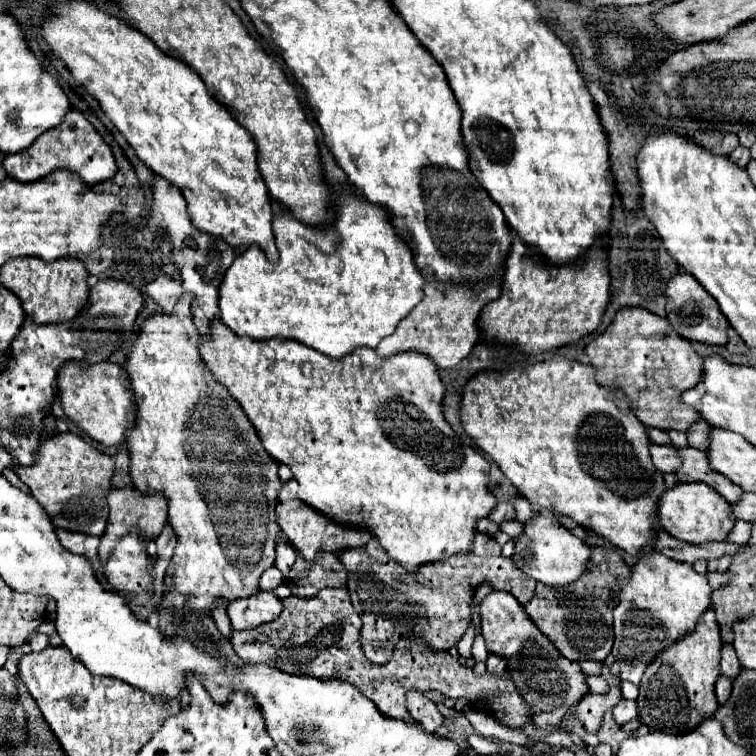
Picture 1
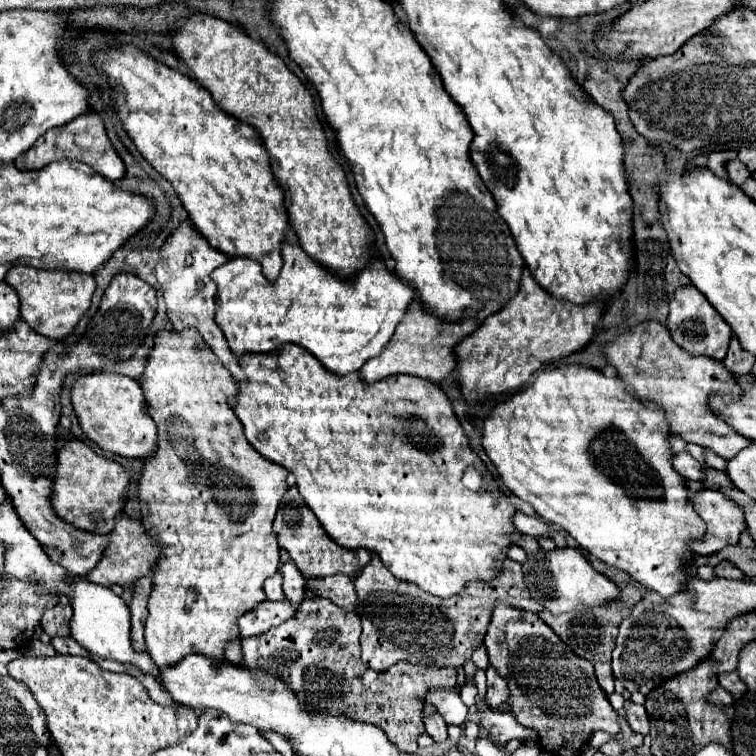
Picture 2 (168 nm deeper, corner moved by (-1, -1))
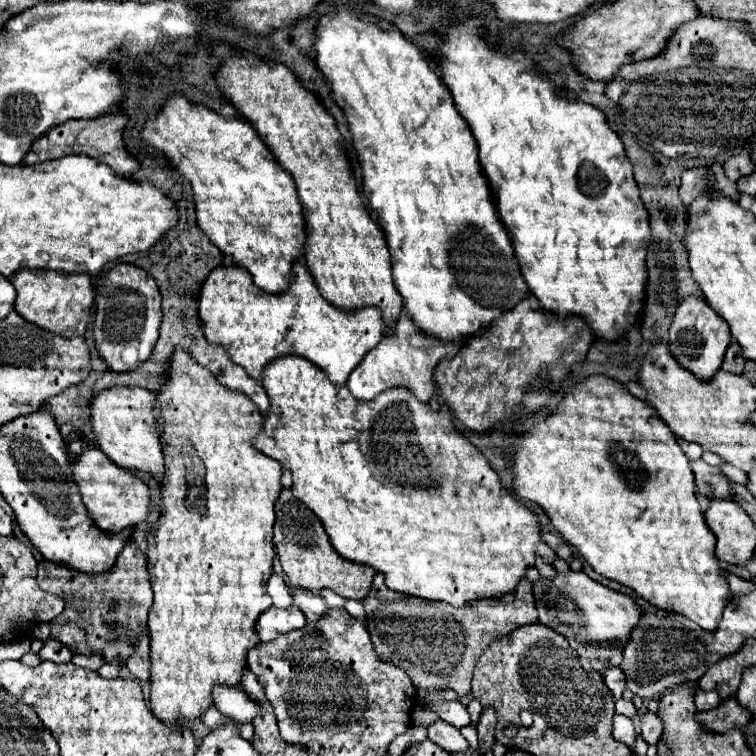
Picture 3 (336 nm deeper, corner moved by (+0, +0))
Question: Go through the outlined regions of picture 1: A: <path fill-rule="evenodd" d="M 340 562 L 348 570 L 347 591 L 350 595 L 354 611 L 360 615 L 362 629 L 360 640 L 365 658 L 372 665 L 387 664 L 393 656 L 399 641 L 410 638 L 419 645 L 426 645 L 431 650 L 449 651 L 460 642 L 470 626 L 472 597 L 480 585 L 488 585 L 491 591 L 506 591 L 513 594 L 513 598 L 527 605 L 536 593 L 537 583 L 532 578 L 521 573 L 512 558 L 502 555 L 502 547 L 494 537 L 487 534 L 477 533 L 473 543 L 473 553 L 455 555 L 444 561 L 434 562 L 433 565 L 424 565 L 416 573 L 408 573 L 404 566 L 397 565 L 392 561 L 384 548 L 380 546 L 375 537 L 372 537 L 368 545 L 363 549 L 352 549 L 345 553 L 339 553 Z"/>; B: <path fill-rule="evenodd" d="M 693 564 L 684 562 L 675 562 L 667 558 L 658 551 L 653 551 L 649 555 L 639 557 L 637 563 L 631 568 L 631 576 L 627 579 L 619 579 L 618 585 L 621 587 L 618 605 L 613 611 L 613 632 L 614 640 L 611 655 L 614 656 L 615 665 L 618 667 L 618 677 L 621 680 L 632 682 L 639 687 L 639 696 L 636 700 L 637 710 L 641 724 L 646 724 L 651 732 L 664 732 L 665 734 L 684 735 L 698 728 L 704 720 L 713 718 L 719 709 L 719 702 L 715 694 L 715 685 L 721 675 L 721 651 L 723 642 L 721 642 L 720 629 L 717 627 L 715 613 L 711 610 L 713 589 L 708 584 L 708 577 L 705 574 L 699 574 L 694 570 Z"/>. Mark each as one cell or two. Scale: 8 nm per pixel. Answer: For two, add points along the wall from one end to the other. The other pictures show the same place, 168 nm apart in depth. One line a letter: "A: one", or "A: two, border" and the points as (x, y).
A: one
B: two, border (710, 609), (698, 619), (698, 623), (690, 632), (666, 648), (645, 668), (639, 686)

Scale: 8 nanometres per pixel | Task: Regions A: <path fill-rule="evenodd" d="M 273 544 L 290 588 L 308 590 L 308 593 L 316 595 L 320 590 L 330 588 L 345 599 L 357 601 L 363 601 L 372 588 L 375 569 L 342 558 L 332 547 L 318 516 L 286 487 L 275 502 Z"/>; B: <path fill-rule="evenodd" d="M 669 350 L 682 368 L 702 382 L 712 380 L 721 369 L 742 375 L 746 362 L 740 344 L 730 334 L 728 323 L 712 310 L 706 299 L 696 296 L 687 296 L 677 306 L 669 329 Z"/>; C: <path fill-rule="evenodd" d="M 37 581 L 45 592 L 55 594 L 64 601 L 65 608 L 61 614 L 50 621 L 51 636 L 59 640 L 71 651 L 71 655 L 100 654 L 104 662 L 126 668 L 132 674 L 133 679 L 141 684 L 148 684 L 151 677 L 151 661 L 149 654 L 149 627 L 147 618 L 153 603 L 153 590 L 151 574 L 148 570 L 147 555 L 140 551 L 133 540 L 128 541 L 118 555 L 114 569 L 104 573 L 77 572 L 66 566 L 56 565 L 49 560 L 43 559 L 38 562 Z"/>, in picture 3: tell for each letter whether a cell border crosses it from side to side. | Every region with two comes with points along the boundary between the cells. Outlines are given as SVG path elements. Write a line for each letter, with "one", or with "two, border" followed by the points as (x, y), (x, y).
A: one
B: two, border (732, 338), (724, 352), (724, 357), (720, 364), (721, 368)
C: two, border (147, 636), (144, 635), (136, 643), (133, 654), (125, 662), (126, 664)

